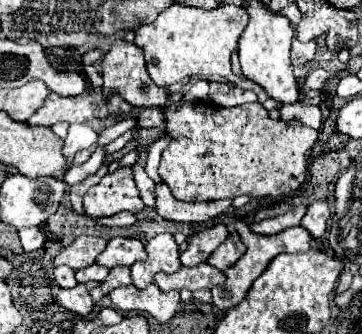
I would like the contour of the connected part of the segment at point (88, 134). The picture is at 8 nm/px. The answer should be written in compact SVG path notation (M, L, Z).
M75 122L69 126L69 134L65 138L65 148L63 148L63 154L67 152L67 158L73 158L73 154L77 150L83 150L83 148L89 148L97 142L97 136L95 136L95 130L87 124L87 122Z

